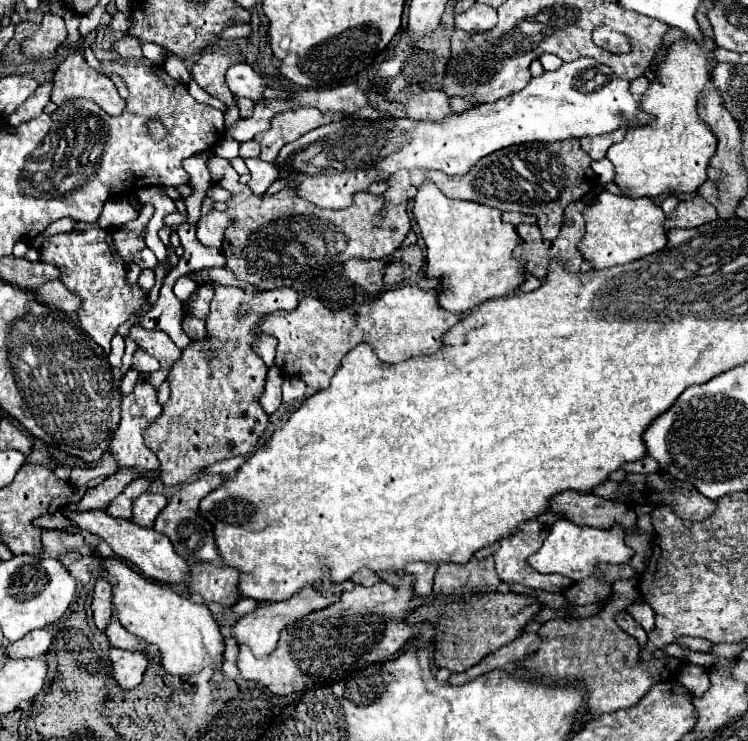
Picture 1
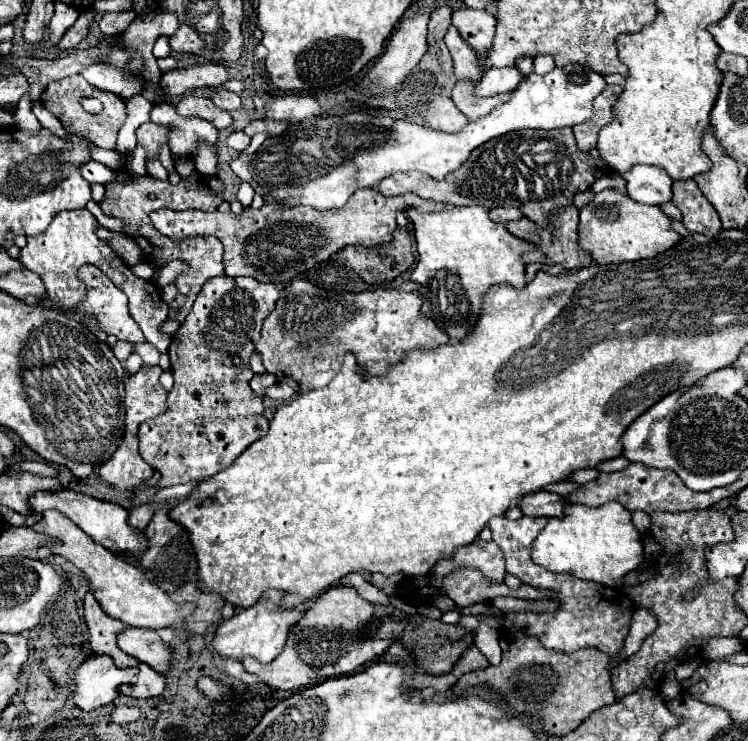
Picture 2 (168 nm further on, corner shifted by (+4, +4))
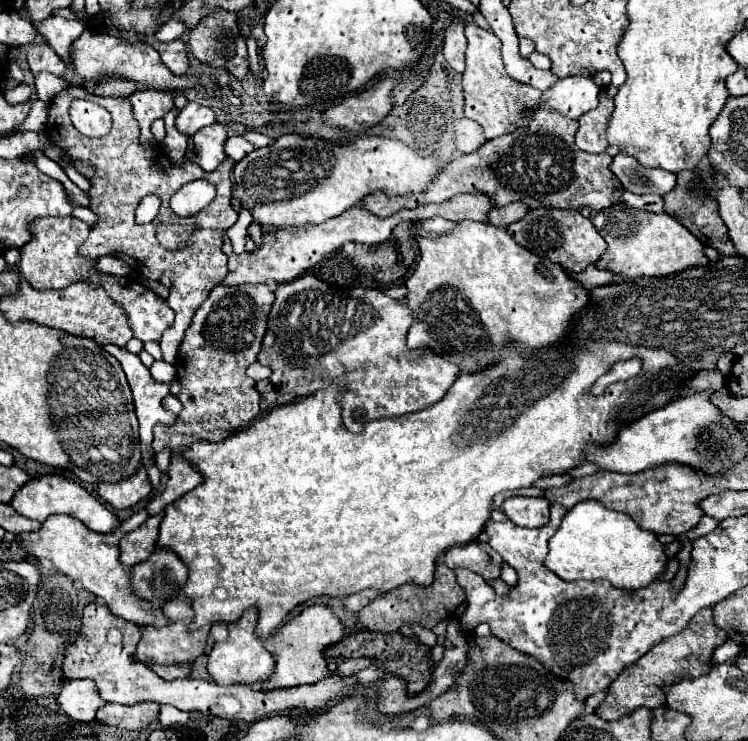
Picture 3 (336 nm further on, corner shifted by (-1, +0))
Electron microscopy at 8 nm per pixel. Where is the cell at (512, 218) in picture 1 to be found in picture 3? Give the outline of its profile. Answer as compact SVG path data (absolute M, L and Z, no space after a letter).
M516 201L516 203L510 203L510 205L504 205L504 207L494 207L490 213L488 213L488 221L494 225L494 227L502 227L506 229L510 223L522 219L526 215L528 207L522 205L522 201Z

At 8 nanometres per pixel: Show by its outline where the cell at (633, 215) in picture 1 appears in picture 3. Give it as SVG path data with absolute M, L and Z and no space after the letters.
M618 203L602 209L596 217L592 217L592 223L608 243L602 261L612 273L628 277L664 277L694 265L710 263L704 255L704 245L668 213L650 213Z

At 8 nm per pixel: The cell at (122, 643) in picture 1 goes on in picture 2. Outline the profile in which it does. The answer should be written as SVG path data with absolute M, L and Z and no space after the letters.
M127 627L119 633L117 645L123 653L151 665L157 673L165 673L169 669L171 649L161 641L157 631Z

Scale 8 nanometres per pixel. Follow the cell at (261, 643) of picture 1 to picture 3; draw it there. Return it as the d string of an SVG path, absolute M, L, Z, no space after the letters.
M254 609L244 611L238 623L228 625L228 639L214 645L212 653L208 655L208 673L212 675L212 681L218 685L234 685L244 683L252 685L256 681L264 681L274 671L274 657L264 649L262 641L254 635L258 623L258 615Z

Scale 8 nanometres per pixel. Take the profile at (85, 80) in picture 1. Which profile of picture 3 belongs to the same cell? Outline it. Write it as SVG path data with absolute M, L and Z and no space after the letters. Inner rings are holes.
M66 87L60 91L52 103L50 103L50 113L48 113L48 123L46 123L46 135L54 145L62 147L64 153L68 153L76 163L88 163L94 167L94 177L90 179L92 187L88 193L90 197L90 211L96 213L98 221L90 231L90 237L82 245L80 253L90 259L100 259L104 255L118 257L120 261L128 263L134 271L144 275L150 281L158 281L170 289L170 299L168 305L176 313L174 327L170 327L162 339L160 347L164 353L166 363L176 361L178 347L182 343L184 331L190 327L192 317L196 309L202 305L202 301L208 297L208 291L212 285L218 285L226 273L228 273L228 257L222 253L222 235L228 227L234 225L238 219L238 213L232 209L232 181L230 179L234 163L226 158L214 171L214 173L204 173L198 165L184 159L182 163L174 163L160 147L142 147L140 145L140 127L138 121L132 113L132 105L128 99L108 99L100 97L96 99L98 105L108 109L112 115L112 129L108 135L100 139L84 137L80 135L68 115L68 107L74 99L88 99L86 91L82 87ZM192 179L208 179L210 183L216 185L216 197L200 213L192 217L178 217L170 209L170 197L174 191L178 191L184 183L189 183ZM146 195L158 195L162 205L158 211L158 217L152 223L138 225L134 221L136 207L140 205L142 197ZM160 223L178 223L178 225L190 225L194 227L192 237L188 239L186 247L182 249L164 249L158 239L156 239L156 227Z

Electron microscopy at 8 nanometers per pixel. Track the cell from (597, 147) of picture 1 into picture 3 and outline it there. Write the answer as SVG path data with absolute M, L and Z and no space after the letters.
M608 85L606 90L601 90L599 94L599 105L578 119L580 129L575 134L575 143L578 149L586 153L602 153L608 149L606 145L606 125L610 123L612 111L614 111L614 95L616 87Z

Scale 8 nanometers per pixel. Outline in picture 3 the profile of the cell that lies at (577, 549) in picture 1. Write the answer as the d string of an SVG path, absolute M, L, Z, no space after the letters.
M582 501L564 515L560 529L548 541L548 555L544 559L544 565L564 581L606 579L614 587L620 587L620 589L642 589L642 587L658 581L662 577L662 573L666 571L668 557L666 557L664 549L666 547L658 541L658 535L650 533L646 529L640 529L632 521L630 515L606 509L600 501Z

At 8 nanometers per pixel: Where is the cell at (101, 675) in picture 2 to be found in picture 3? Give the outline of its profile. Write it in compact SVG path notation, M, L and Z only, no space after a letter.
M88 679L66 681L56 701L60 709L78 723L92 723L96 711L104 705L100 695L94 691L94 683Z

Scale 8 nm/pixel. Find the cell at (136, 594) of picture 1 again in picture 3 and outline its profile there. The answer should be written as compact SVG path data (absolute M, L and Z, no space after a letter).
M142 509L142 511L134 513L130 519L126 519L114 533L104 535L104 533L90 531L82 521L78 521L70 515L54 515L54 517L48 517L40 525L38 531L20 533L18 541L28 547L28 553L32 557L48 559L60 573L64 573L72 581L80 581L84 585L84 589L94 593L96 597L100 597L114 615L118 615L126 621L132 621L136 625L160 627L160 625L166 625L168 619L162 617L162 611L154 609L152 603L142 601L136 595L132 595L132 591L130 591L130 571L118 561L120 539L128 531L138 529L146 519L148 519L148 513L146 513L146 509Z

